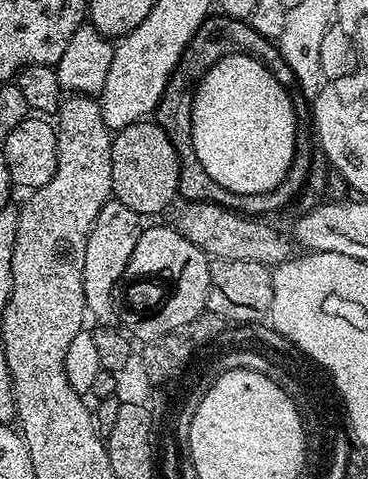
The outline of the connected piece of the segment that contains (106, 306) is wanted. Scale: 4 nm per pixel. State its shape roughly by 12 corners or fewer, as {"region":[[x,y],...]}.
{"region":[[110,199],[83,259],[83,295],[101,327],[117,322],[117,284],[142,214]]}

